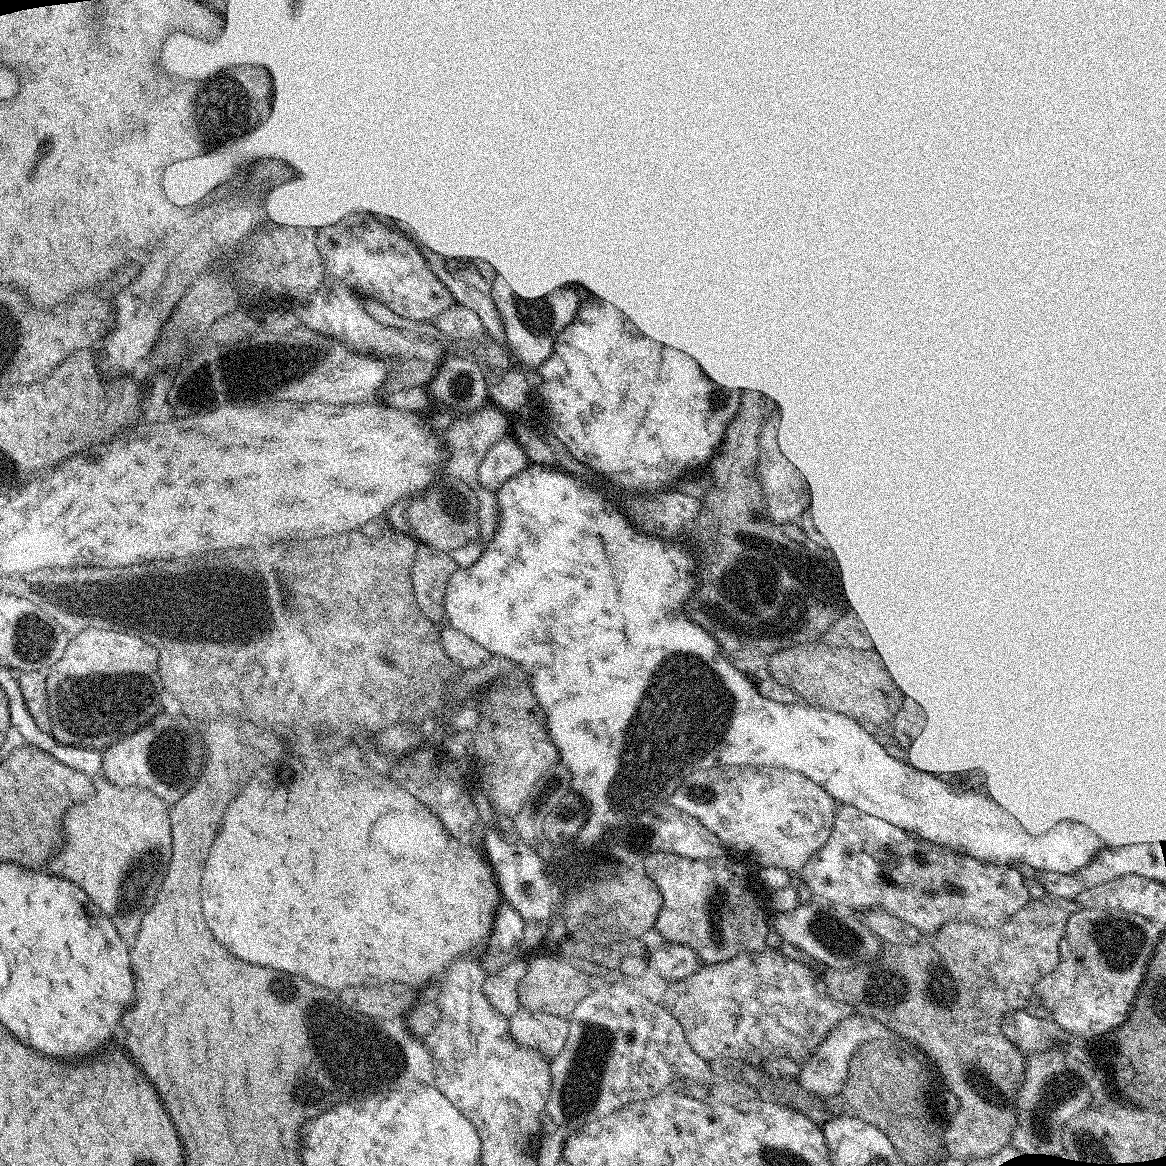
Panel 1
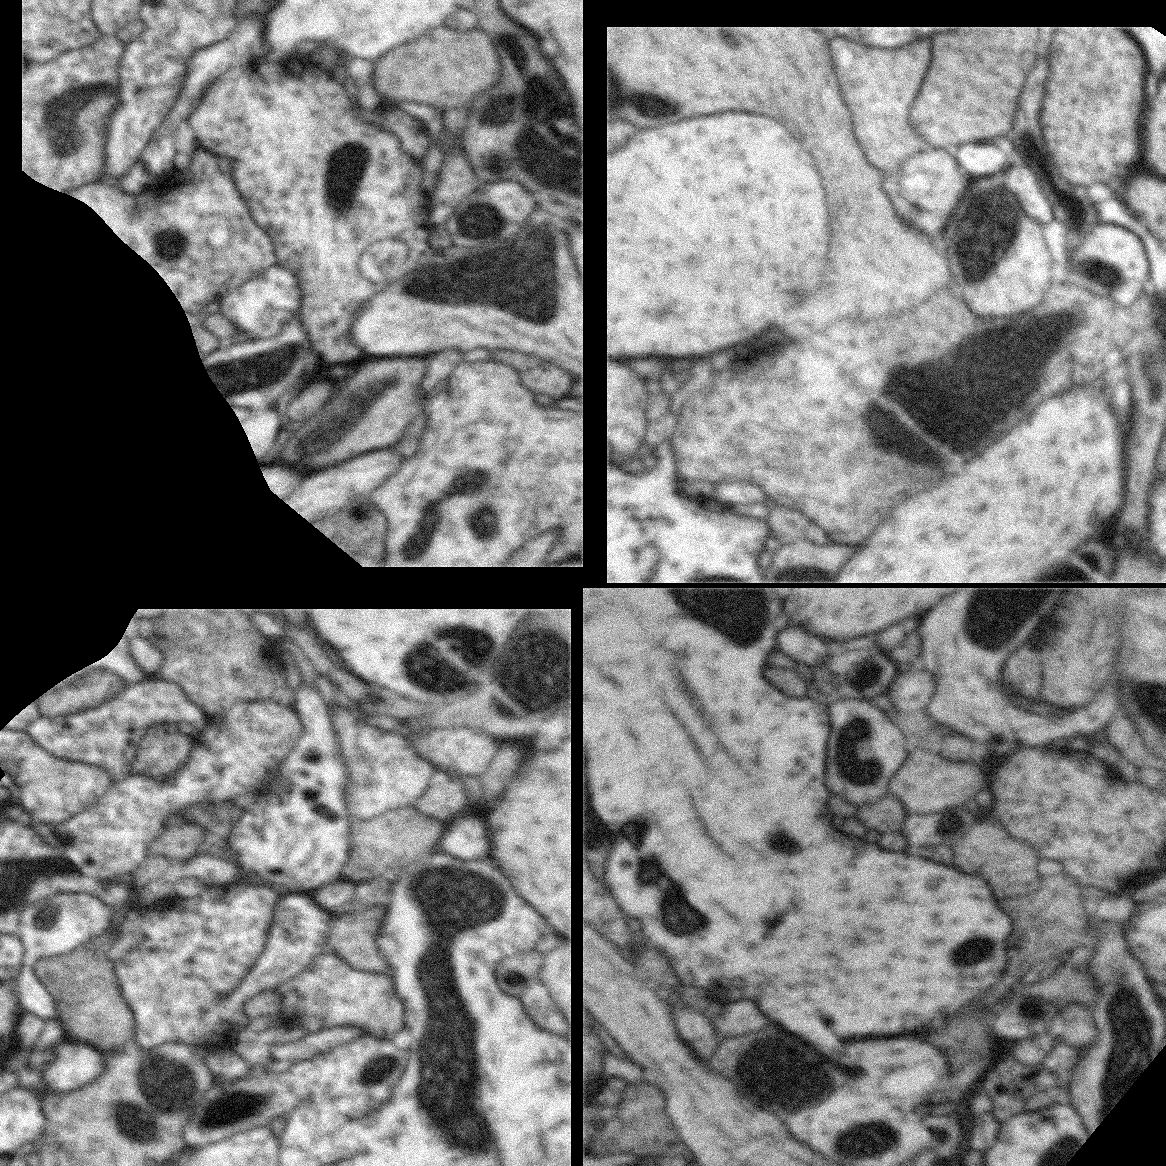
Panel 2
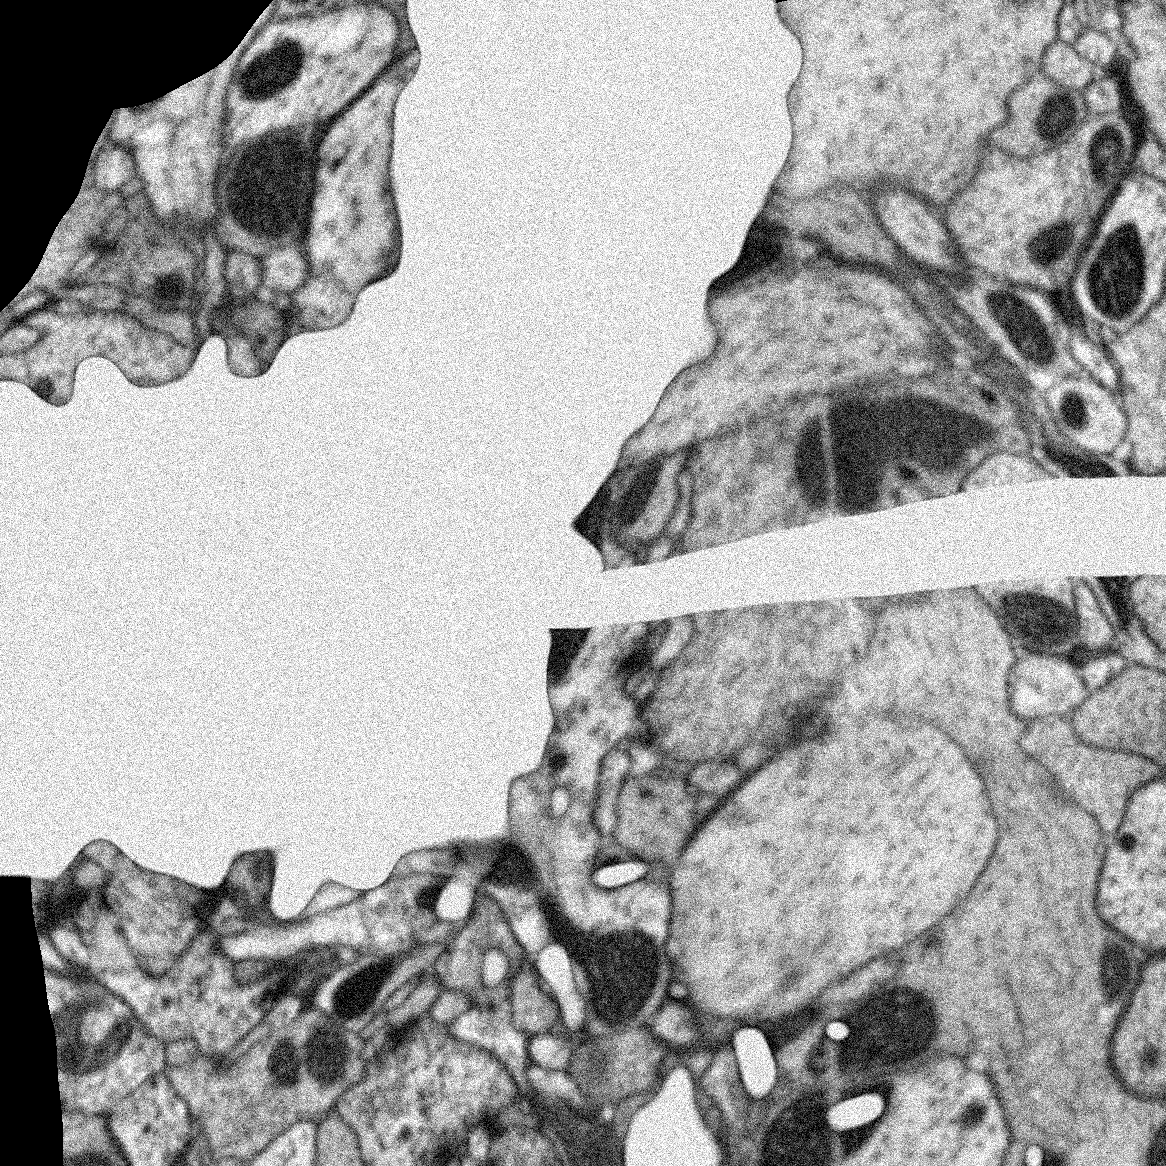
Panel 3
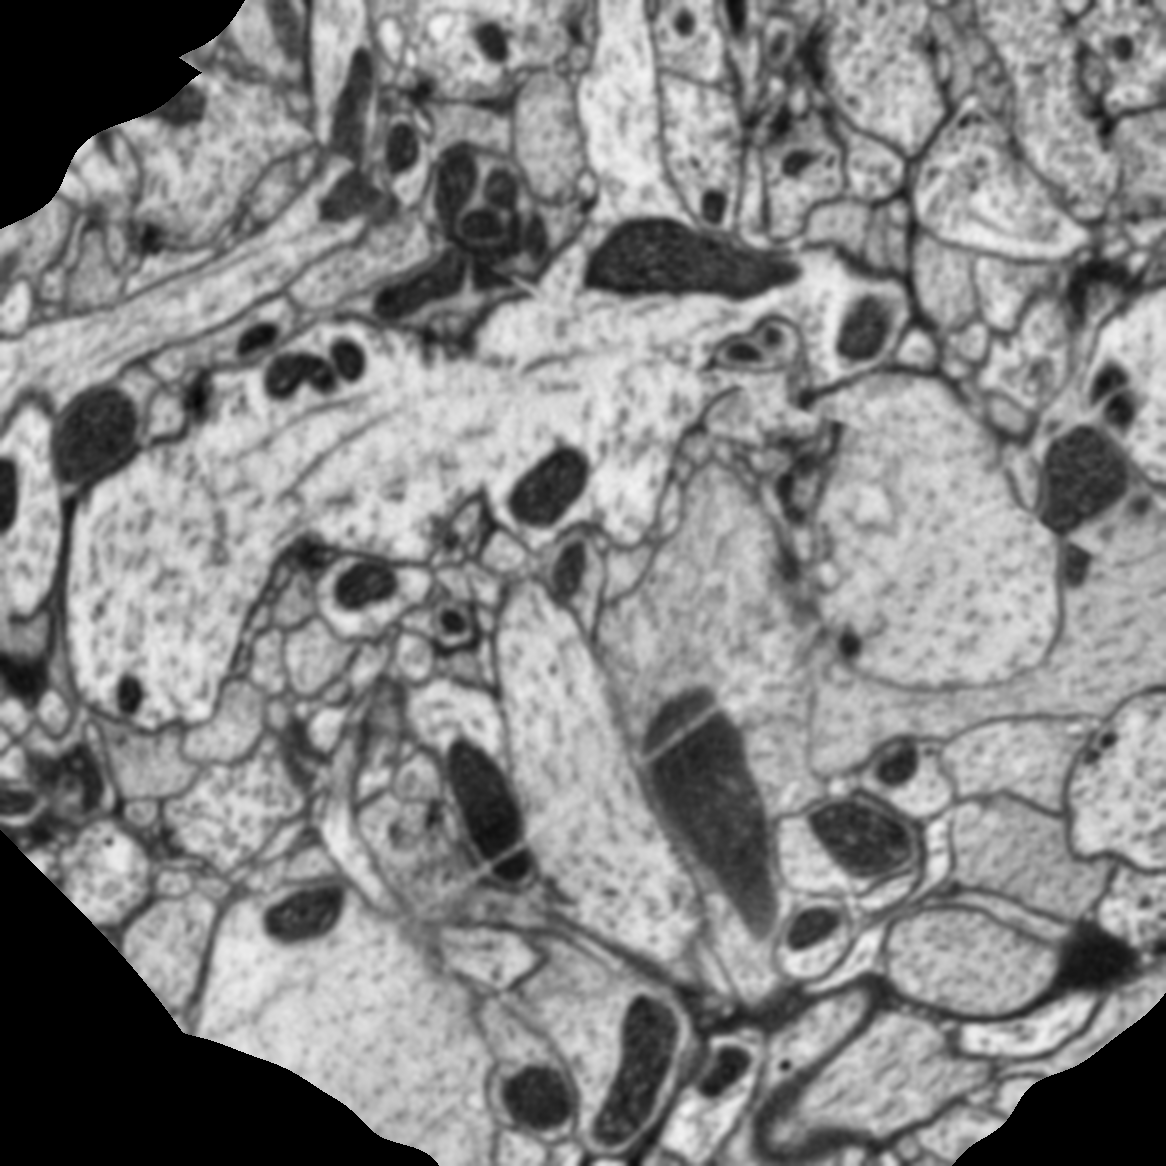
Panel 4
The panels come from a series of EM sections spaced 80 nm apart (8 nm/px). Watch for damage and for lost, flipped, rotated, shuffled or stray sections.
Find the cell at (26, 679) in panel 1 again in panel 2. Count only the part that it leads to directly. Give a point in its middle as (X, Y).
(1019, 180)

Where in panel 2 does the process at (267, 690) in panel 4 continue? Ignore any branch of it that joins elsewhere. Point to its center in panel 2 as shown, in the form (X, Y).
(943, 829)

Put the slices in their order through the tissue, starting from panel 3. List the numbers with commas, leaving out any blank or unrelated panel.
3, 2, 4, 1

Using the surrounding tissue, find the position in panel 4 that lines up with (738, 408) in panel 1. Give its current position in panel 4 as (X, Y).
(354, 342)

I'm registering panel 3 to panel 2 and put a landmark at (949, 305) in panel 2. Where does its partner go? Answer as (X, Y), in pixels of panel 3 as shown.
(958, 598)

